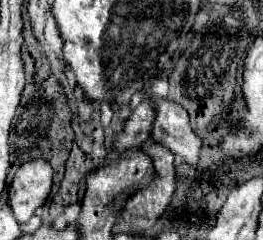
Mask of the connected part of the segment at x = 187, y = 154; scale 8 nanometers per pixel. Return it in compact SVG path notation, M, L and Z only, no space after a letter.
M159 100L157 106L157 118L153 124L151 138L155 144L167 146L173 154L181 156L189 166L195 166L199 162L201 154L201 138L193 132L189 114L185 108L181 108L175 102Z

